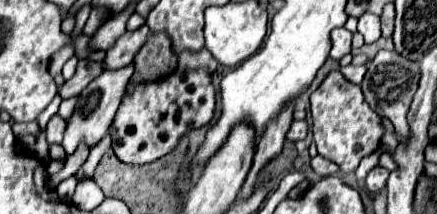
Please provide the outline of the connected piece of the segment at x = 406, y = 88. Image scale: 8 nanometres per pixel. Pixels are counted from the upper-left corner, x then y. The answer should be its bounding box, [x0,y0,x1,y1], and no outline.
[362,51,420,137]

